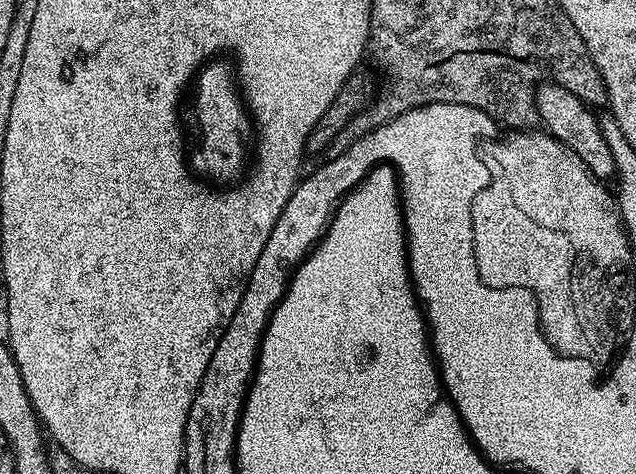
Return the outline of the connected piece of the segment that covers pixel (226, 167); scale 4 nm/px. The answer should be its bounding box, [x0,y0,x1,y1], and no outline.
[192,62,252,182]

